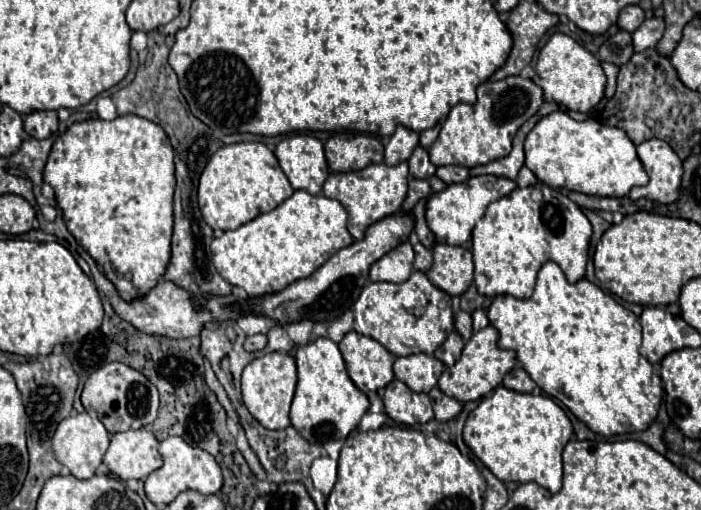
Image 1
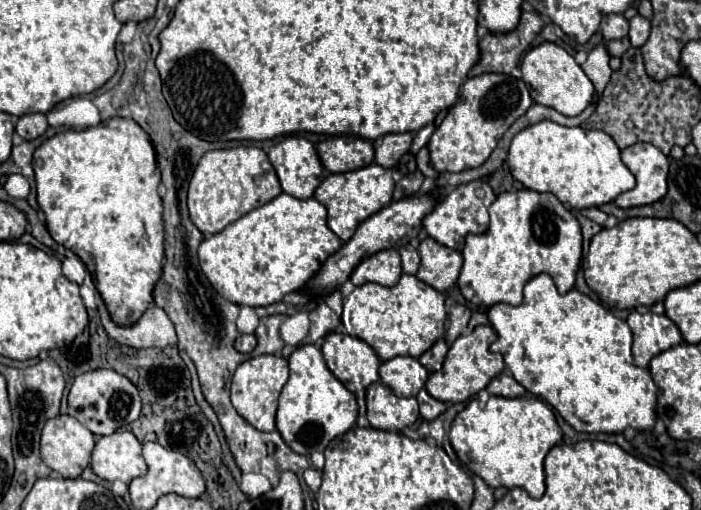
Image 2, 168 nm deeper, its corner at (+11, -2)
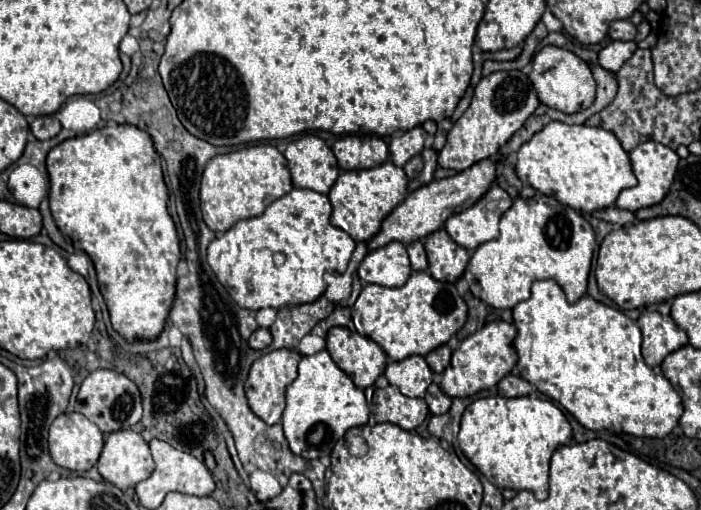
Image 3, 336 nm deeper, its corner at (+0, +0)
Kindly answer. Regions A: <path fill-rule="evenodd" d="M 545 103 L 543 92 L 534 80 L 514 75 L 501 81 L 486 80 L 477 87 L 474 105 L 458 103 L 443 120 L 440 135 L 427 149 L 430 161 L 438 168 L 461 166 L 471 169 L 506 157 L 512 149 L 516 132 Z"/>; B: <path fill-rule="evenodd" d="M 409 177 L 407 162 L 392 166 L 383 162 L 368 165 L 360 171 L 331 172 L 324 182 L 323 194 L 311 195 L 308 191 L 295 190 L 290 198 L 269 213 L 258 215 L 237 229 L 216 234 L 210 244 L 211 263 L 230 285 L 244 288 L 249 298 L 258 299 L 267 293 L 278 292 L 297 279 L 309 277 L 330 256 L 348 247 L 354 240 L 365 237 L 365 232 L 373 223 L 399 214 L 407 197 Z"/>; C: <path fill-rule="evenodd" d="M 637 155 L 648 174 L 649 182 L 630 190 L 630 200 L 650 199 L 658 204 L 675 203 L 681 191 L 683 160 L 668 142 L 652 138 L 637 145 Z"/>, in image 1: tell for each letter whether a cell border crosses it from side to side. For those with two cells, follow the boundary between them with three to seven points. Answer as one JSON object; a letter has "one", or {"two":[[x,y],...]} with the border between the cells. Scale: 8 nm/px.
{"A":"one","B":{"two":[[323,195],[335,198],[347,212],[346,228],[355,239]]},"C":"one"}

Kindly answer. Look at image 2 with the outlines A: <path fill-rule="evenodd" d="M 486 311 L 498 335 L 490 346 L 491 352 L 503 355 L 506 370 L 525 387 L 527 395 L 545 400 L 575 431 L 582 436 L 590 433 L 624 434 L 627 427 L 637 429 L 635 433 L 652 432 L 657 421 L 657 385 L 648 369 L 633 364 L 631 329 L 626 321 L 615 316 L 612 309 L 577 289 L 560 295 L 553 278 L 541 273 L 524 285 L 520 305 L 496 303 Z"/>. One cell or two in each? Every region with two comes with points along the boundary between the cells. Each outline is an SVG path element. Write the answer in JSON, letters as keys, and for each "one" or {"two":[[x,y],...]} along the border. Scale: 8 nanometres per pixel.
{"A":"one"}

